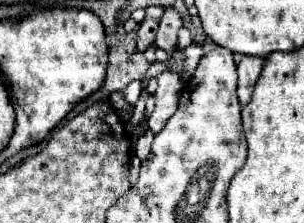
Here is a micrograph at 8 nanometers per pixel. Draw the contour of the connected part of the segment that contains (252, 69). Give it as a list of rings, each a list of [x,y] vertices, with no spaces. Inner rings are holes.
[[[244,56],[238,64],[238,98],[240,98],[242,106],[250,102],[254,84],[262,72],[262,64],[264,64],[264,60],[252,58],[252,56]]]

